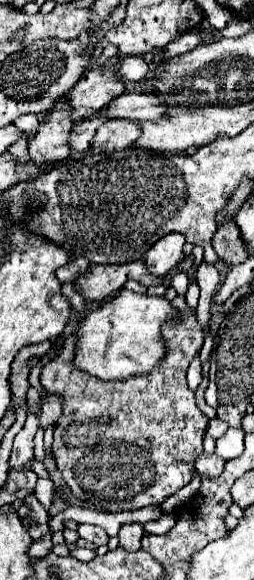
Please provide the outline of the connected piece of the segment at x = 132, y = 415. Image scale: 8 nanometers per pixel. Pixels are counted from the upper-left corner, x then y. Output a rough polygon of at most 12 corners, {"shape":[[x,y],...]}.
{"shape":[[185,294],[167,354],[127,380],[75,370],[53,450],[103,512],[161,504],[191,482],[209,422],[187,386],[203,332]]}

